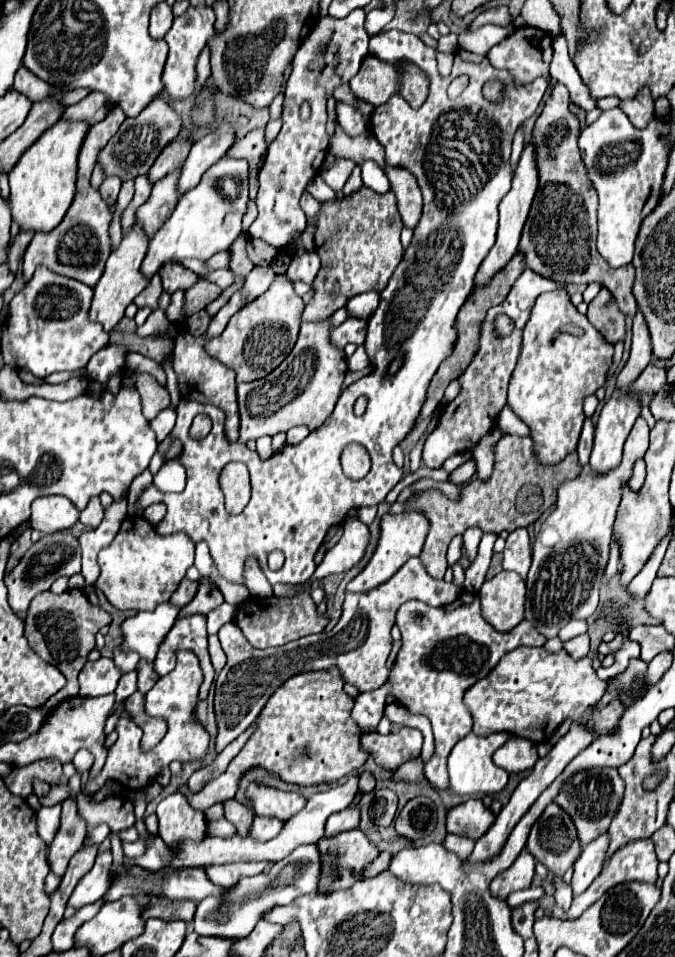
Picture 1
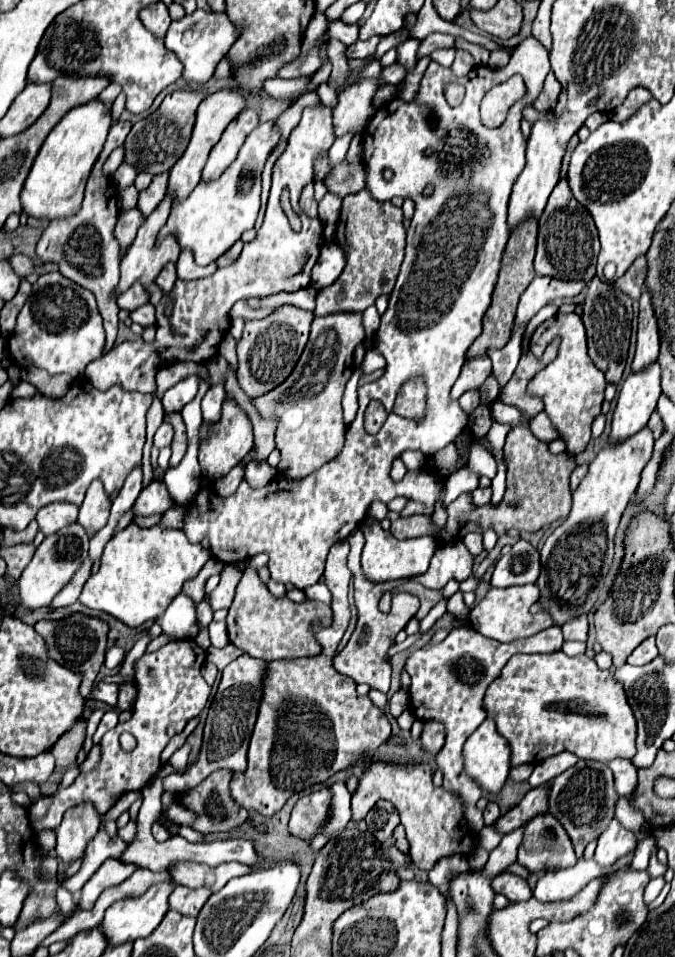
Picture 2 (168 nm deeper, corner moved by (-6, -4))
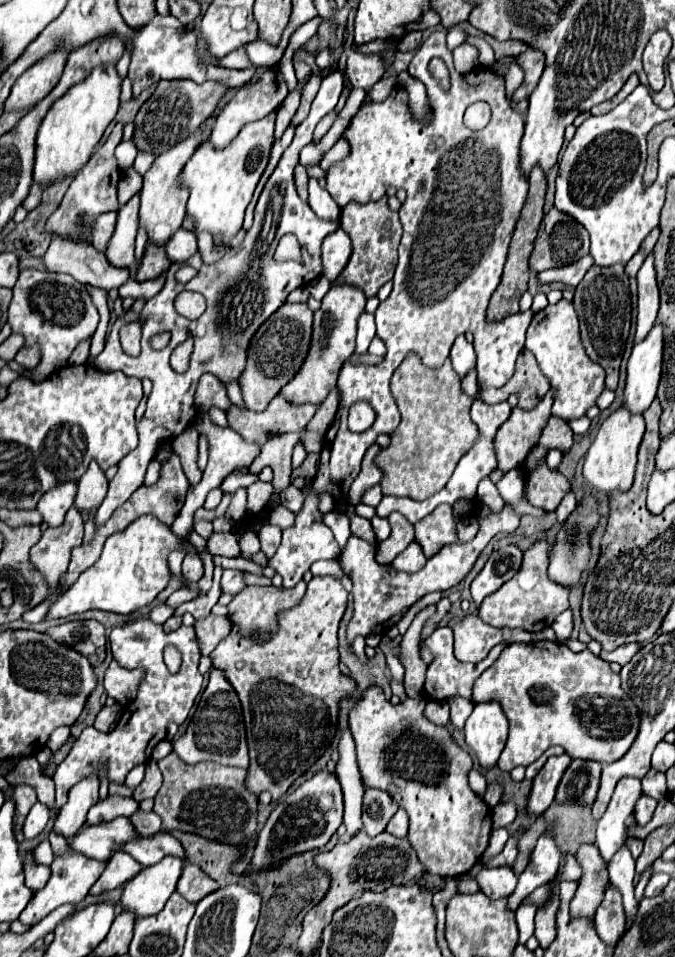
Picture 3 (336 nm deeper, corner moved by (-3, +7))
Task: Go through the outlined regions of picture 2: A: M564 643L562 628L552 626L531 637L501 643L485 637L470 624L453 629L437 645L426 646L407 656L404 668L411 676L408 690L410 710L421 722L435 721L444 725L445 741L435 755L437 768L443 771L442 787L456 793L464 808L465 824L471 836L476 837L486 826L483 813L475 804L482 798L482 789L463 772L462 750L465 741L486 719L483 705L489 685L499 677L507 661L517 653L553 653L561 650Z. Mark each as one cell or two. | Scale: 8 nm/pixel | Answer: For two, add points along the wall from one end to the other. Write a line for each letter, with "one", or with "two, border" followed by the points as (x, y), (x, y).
A: one

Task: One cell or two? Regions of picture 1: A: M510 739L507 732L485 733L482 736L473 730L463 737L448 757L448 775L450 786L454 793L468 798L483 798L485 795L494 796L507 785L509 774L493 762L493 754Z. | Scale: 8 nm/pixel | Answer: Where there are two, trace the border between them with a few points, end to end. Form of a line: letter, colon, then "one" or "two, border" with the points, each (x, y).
A: one

